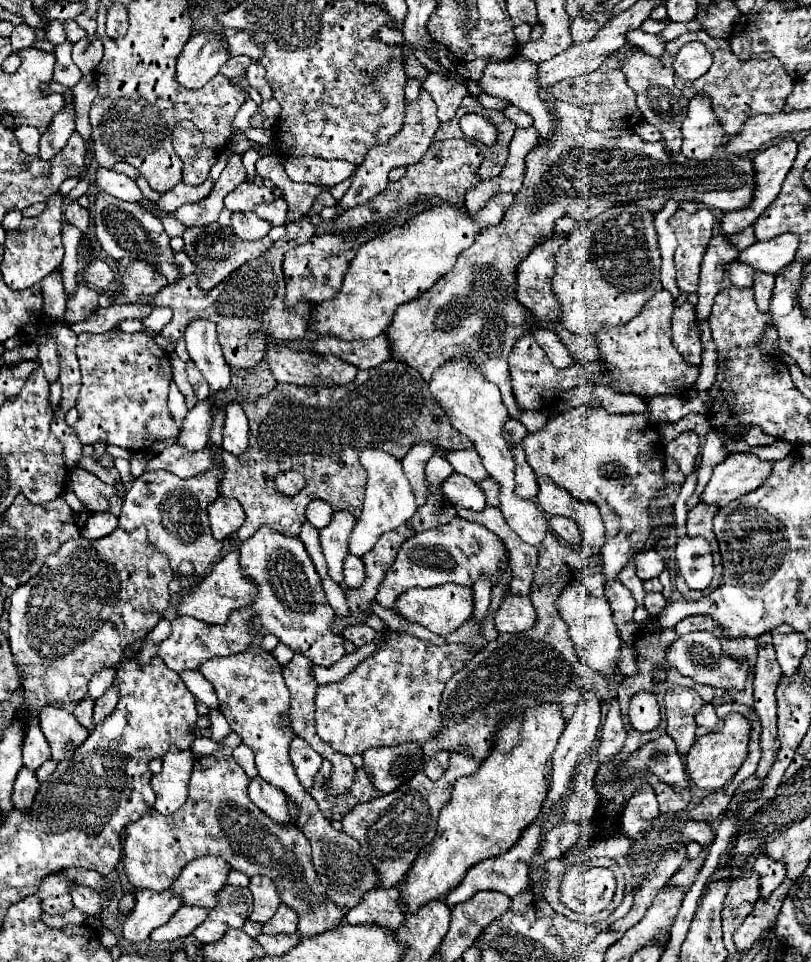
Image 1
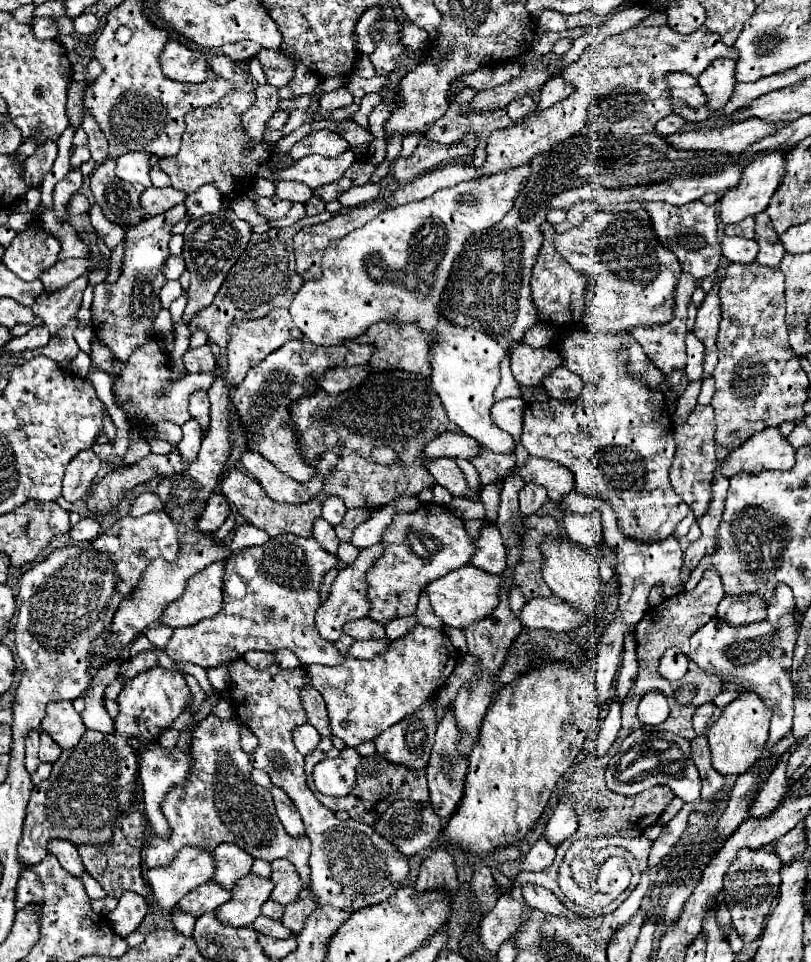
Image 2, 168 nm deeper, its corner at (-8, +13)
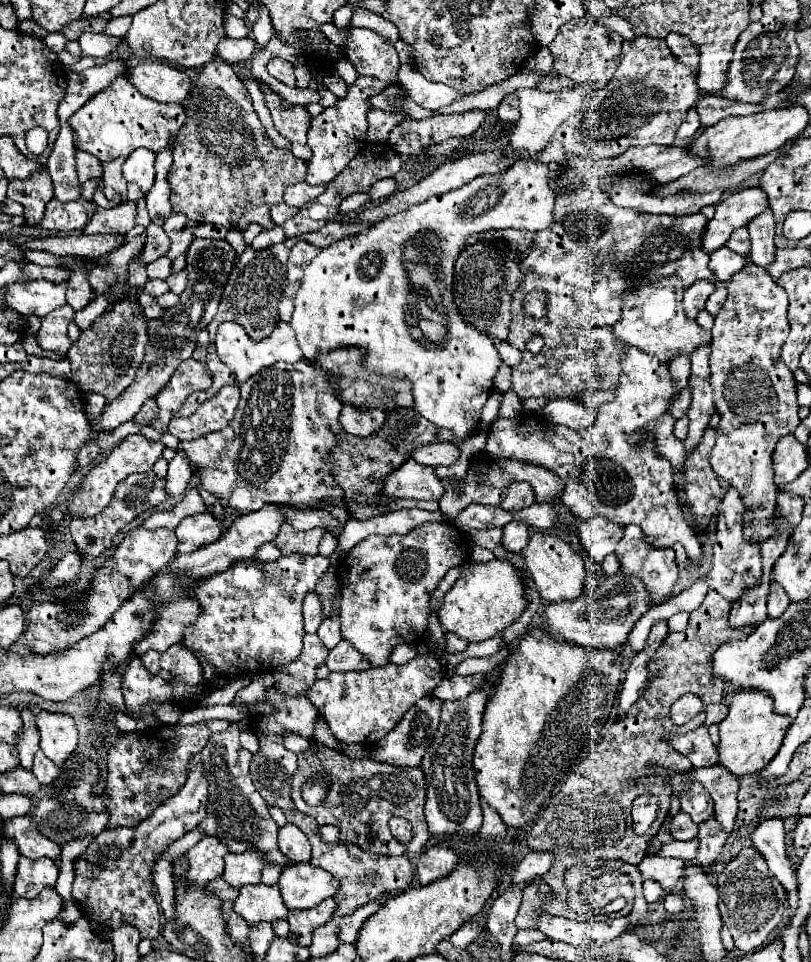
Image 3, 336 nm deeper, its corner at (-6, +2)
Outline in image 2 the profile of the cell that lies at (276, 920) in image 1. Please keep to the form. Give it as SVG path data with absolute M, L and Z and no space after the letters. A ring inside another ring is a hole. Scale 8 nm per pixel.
M304 889L300 893L300 899L298 901L286 905L286 913L282 917L282 923L292 933L300 933L300 929L304 929L304 921L312 913L312 909L316 909L316 895L310 889Z

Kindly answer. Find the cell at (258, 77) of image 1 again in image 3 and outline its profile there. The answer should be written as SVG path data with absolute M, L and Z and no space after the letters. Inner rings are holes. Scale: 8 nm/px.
M272 58L272 60L268 62L268 72L270 72L276 80L280 80L280 82L284 82L284 84L288 84L288 86L294 86L294 84L296 84L294 66L292 66L288 60Z

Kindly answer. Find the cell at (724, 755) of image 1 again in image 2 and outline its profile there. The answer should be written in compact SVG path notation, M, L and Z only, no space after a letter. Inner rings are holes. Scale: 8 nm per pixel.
M740 693L738 699L734 699L728 707L724 707L720 719L708 729L708 743L712 751L712 765L722 775L742 775L748 771L758 759L760 753L764 753L764 745L768 741L768 729L770 729L772 709L756 697L756 693Z

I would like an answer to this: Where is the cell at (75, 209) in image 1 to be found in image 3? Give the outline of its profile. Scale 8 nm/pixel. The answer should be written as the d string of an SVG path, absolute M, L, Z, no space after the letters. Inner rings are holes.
M52 198L46 206L46 216L40 222L40 226L58 232L72 232L72 230L82 230L86 222L88 222L88 214L82 202L76 200L76 202L58 204L58 200Z

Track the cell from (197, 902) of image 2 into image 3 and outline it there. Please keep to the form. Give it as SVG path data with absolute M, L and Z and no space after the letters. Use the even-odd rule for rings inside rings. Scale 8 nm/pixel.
M218 878L218 880L212 880L210 884L206 884L206 888L204 888L208 894L212 894L212 896L216 896L220 902L234 902L236 898L238 898L238 890L236 888L230 888L230 884L226 884L222 878Z

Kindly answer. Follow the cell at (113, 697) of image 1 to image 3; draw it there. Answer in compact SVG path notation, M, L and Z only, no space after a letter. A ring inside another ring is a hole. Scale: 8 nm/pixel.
M148 650L146 654L140 656L144 668L150 672L150 674L158 674L162 668L160 668L160 654L156 650Z

